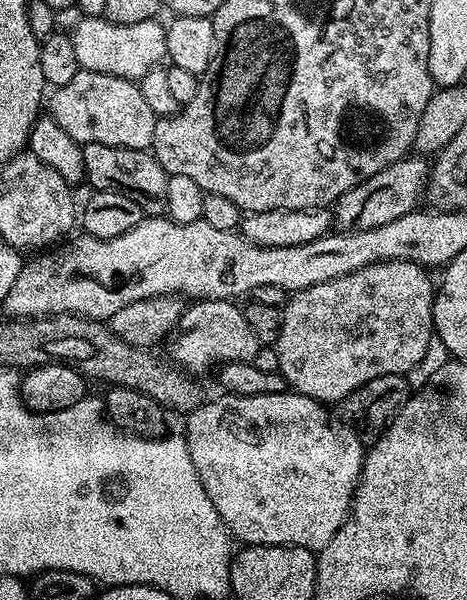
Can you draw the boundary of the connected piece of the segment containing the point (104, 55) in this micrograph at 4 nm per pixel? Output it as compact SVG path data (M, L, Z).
M83 16L81 20L82 22L72 29L76 59L81 68L100 71L104 75L141 79L148 71L163 64L166 57L166 25L161 20L123 25L107 21L105 16Z

